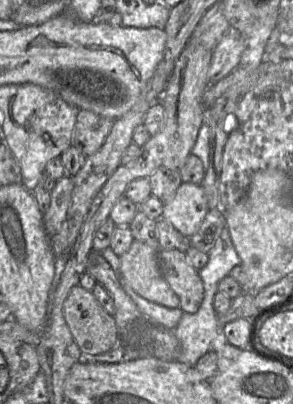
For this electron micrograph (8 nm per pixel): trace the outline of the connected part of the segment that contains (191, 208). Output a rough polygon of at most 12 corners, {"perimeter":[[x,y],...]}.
{"perimeter":[[182,182],[162,219],[190,238],[208,211],[202,185]]}

